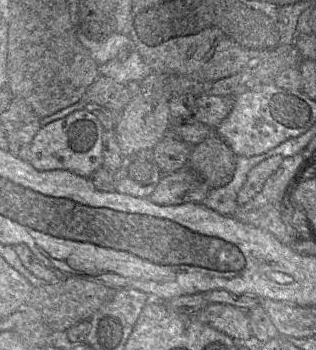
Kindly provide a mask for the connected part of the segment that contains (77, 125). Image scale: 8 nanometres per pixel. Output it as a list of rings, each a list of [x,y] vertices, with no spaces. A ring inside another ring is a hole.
[[[85,108],[77,110],[39,129],[31,143],[28,162],[39,171],[68,170],[89,178],[103,166],[103,132],[104,128],[96,116]]]

